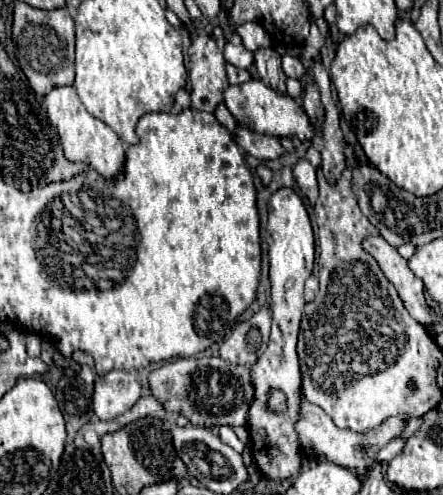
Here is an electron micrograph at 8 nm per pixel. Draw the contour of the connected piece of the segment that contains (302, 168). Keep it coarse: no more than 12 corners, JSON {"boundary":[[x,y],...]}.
{"boundary":[[299,159],[293,175],[311,203],[319,197],[317,175],[307,159]]}

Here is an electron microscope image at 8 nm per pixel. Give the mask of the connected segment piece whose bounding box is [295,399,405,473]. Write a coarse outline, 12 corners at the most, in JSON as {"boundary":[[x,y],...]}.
{"boundary":[[303,399],[295,423],[303,447],[365,473],[405,421],[373,433],[337,429]]}

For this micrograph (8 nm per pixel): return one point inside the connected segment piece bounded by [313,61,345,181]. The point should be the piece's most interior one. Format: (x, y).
(332, 149)

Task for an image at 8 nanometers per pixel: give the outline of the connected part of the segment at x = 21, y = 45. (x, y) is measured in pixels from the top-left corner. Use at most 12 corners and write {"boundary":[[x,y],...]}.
{"boundary":[[15,1],[17,61],[37,95],[75,77],[69,11]]}

